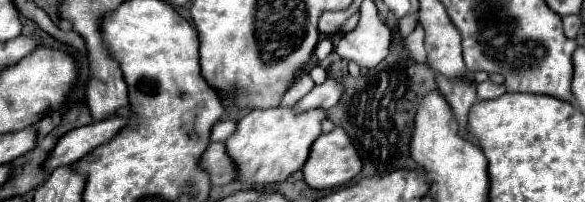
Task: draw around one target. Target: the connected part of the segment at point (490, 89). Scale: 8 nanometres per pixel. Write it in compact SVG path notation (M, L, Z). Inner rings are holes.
M492 81L478 83L476 89L478 89L478 99L496 99L496 97L500 97L500 95L506 93L504 85L494 85Z

